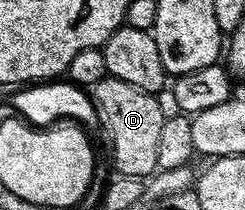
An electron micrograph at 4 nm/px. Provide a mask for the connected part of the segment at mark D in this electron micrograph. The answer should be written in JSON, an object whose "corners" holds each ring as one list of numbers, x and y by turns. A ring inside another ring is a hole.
{"corners":[[108,75,90,88,89,96,99,119,98,126,111,142,116,172,120,176,150,177,157,170,157,144,161,141,161,125,165,110,156,96,145,89,137,89,126,81]]}

